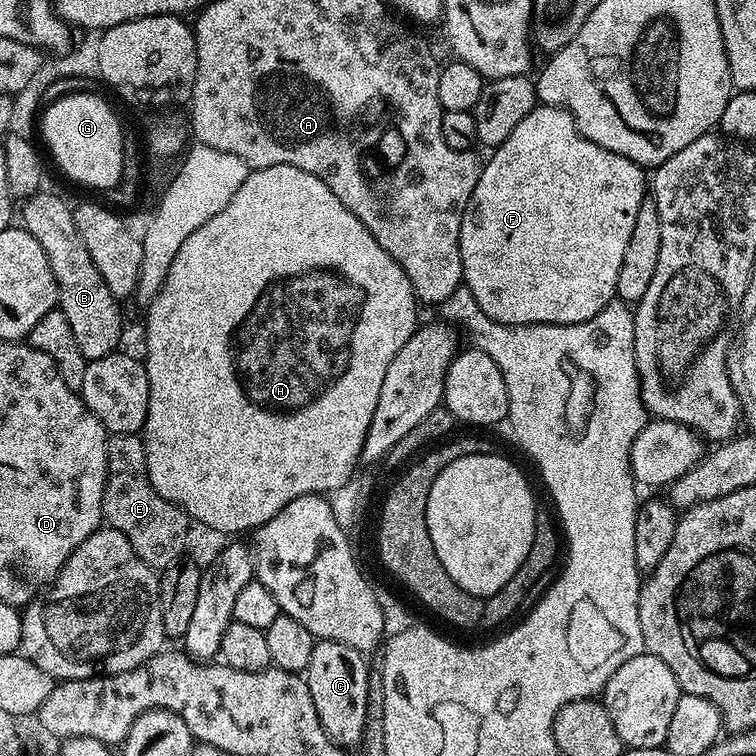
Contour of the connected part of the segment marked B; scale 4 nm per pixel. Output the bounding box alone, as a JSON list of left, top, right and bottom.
[22,190,124,361]

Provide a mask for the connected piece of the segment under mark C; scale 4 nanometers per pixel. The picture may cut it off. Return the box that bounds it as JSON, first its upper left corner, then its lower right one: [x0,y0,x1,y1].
[306,640,370,750]

